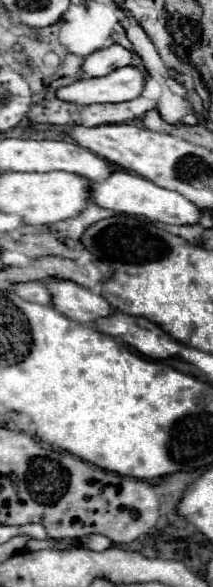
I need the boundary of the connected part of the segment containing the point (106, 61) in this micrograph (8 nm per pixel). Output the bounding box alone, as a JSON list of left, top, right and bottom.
[82,44,132,76]

